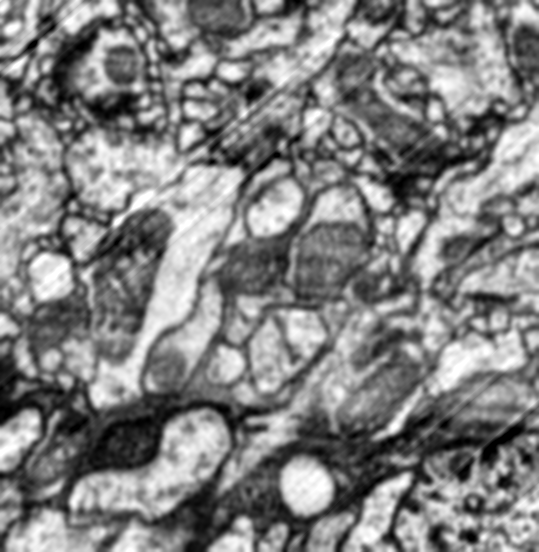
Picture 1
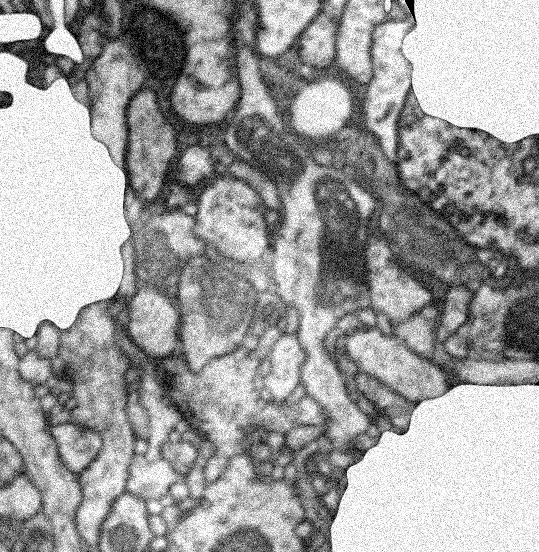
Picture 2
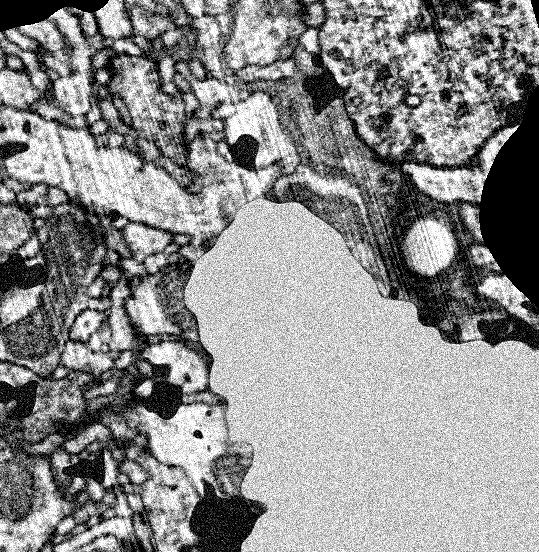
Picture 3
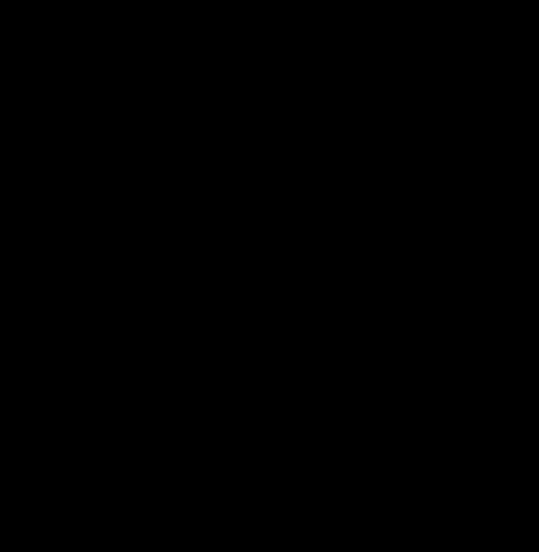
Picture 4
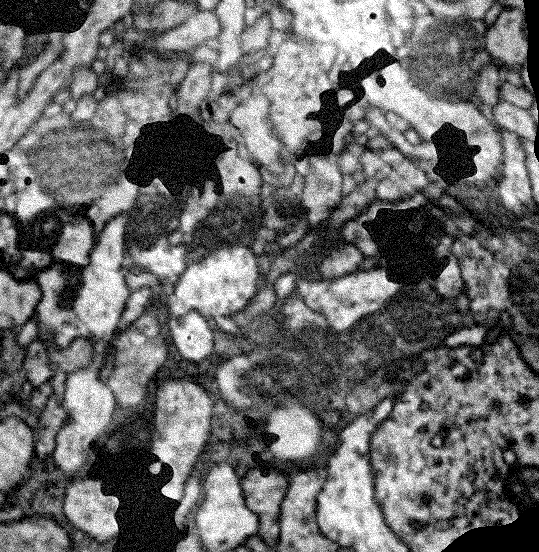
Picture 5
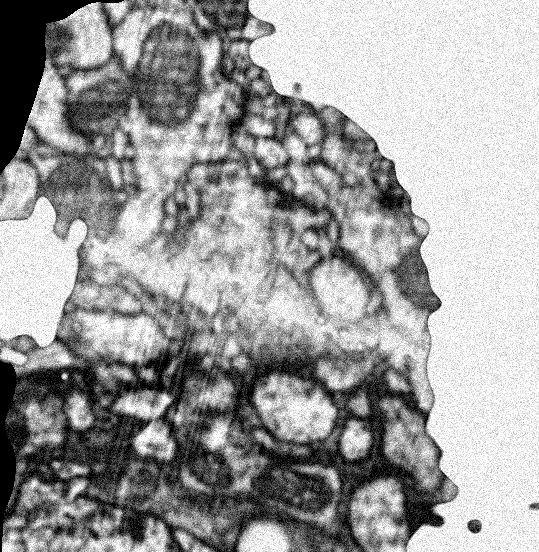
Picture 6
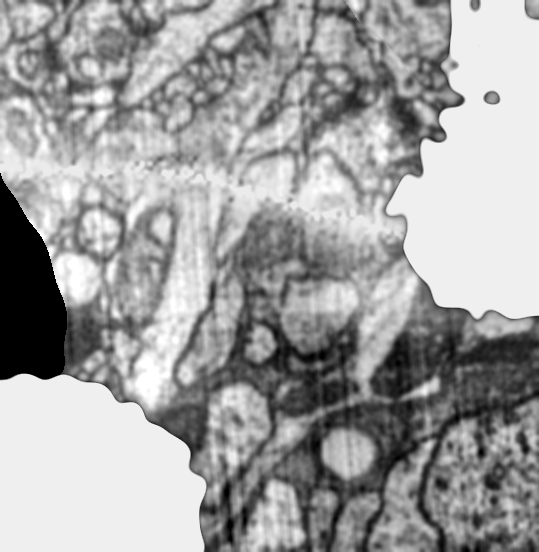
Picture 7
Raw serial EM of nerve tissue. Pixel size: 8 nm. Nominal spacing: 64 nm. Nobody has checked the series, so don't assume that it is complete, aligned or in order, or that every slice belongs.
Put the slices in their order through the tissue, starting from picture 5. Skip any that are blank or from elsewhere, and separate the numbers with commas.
5, 6, 2, 7, 1, 3

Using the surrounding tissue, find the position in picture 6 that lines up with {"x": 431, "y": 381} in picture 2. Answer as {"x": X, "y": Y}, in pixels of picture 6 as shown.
{"x": 64, "y": 334}

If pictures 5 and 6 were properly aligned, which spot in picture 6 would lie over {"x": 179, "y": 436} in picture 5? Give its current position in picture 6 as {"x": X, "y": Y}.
{"x": 384, "y": 537}

